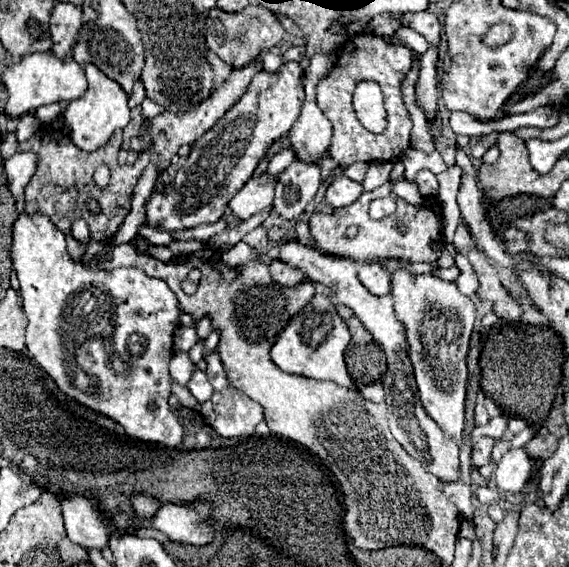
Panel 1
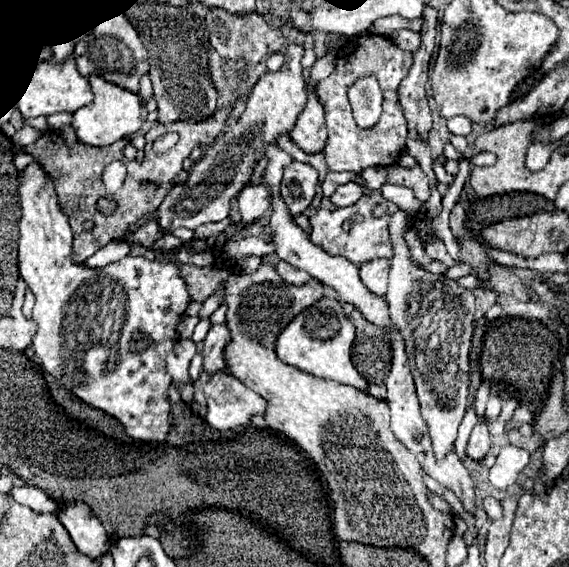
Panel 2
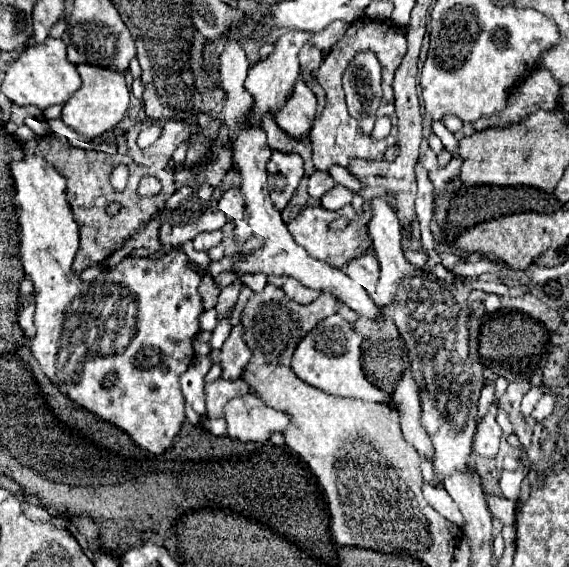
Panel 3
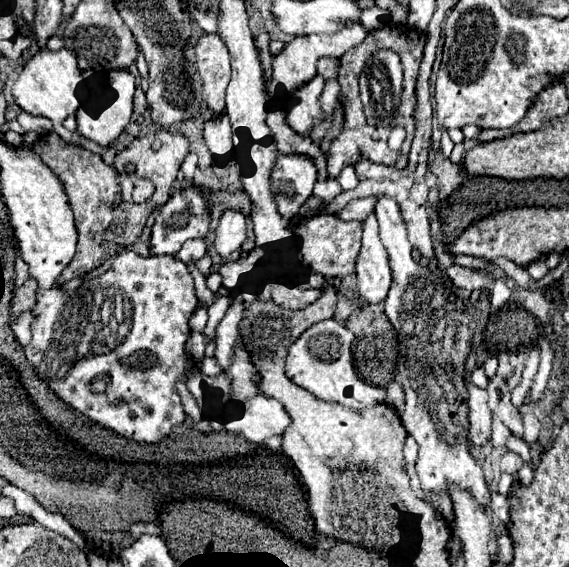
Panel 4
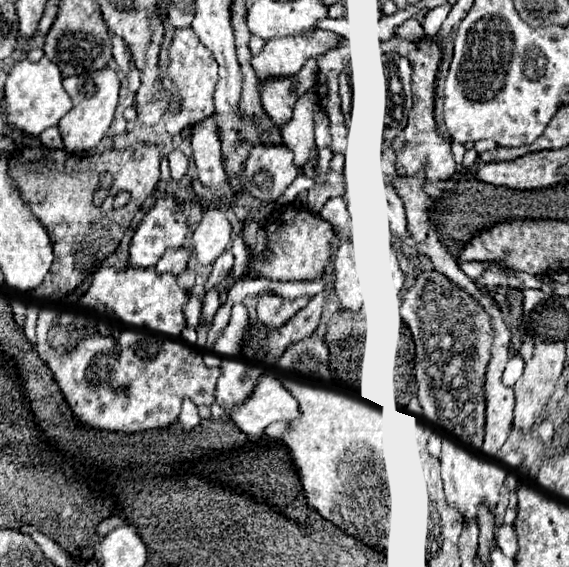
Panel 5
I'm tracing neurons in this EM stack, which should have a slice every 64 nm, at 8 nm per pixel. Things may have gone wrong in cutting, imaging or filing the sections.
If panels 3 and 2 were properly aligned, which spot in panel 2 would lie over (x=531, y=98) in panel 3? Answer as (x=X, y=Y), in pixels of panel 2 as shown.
(x=542, y=103)

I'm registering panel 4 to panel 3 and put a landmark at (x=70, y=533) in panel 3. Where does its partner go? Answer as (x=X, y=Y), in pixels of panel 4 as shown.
(x=65, y=528)

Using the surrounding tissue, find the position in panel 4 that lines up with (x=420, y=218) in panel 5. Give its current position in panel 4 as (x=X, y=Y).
(x=411, y=213)

